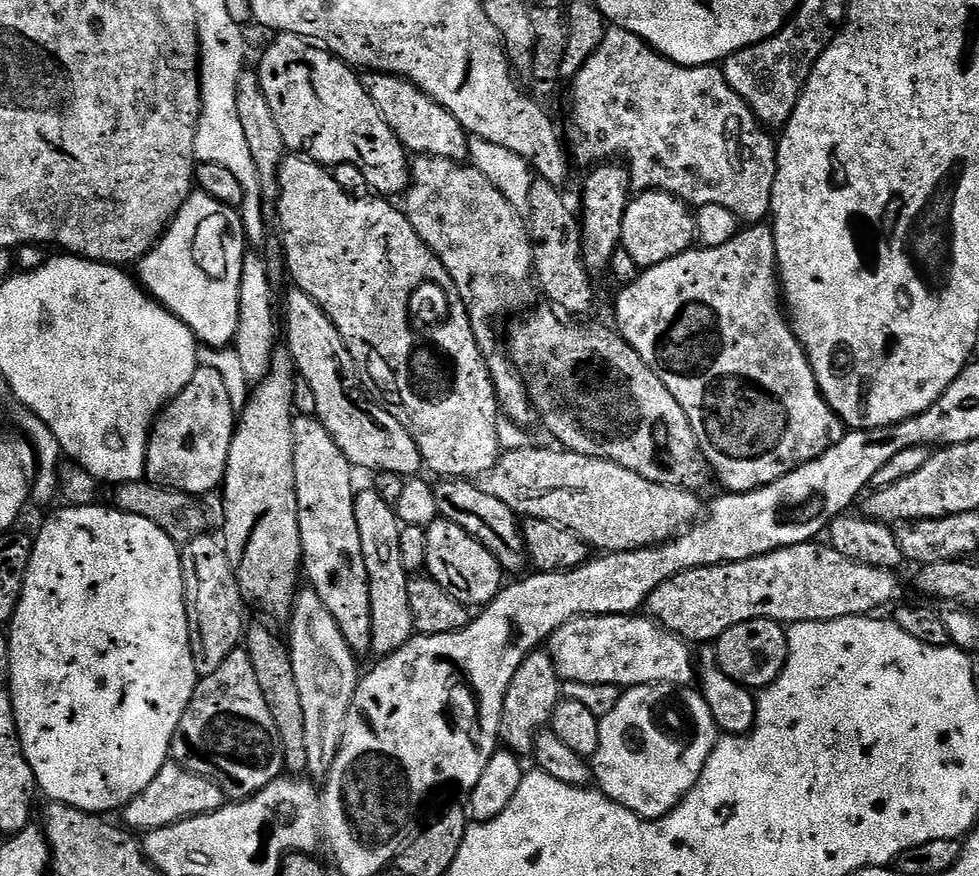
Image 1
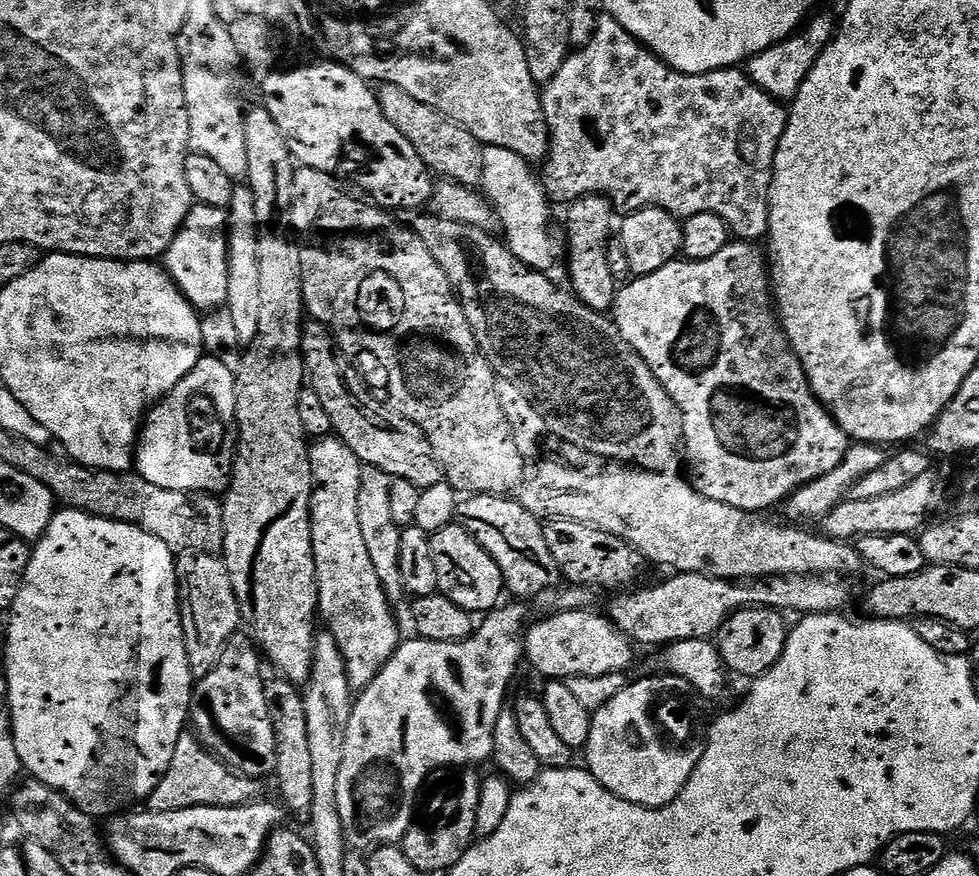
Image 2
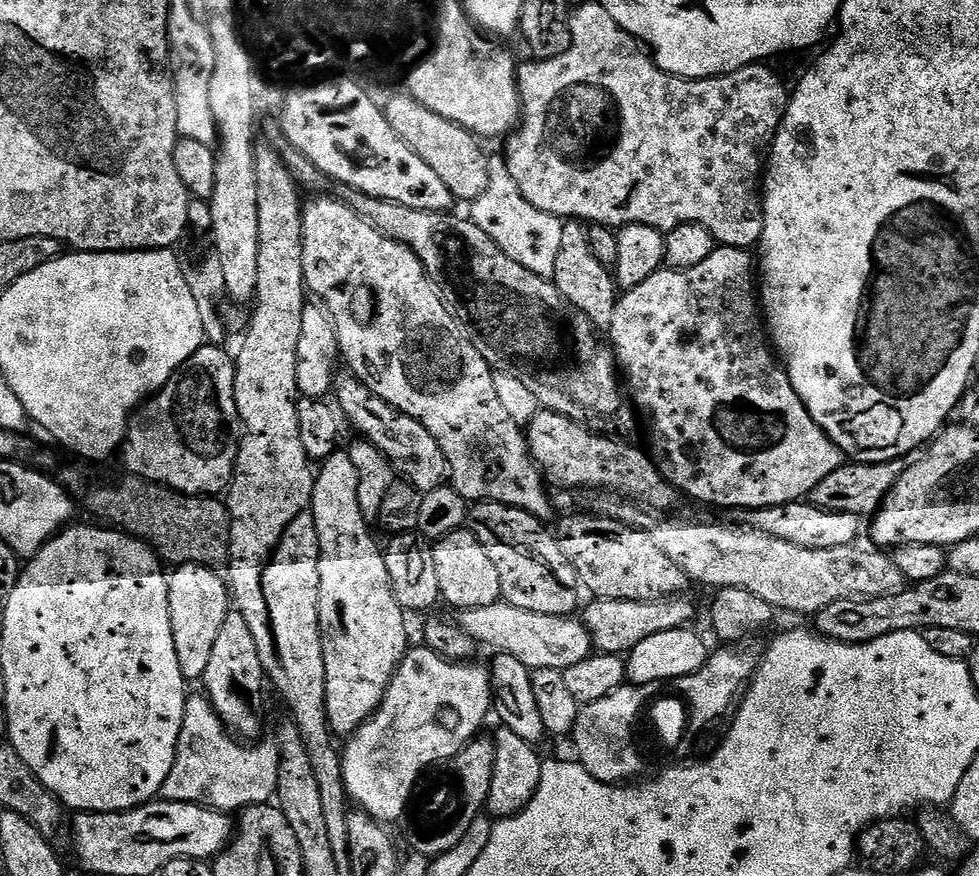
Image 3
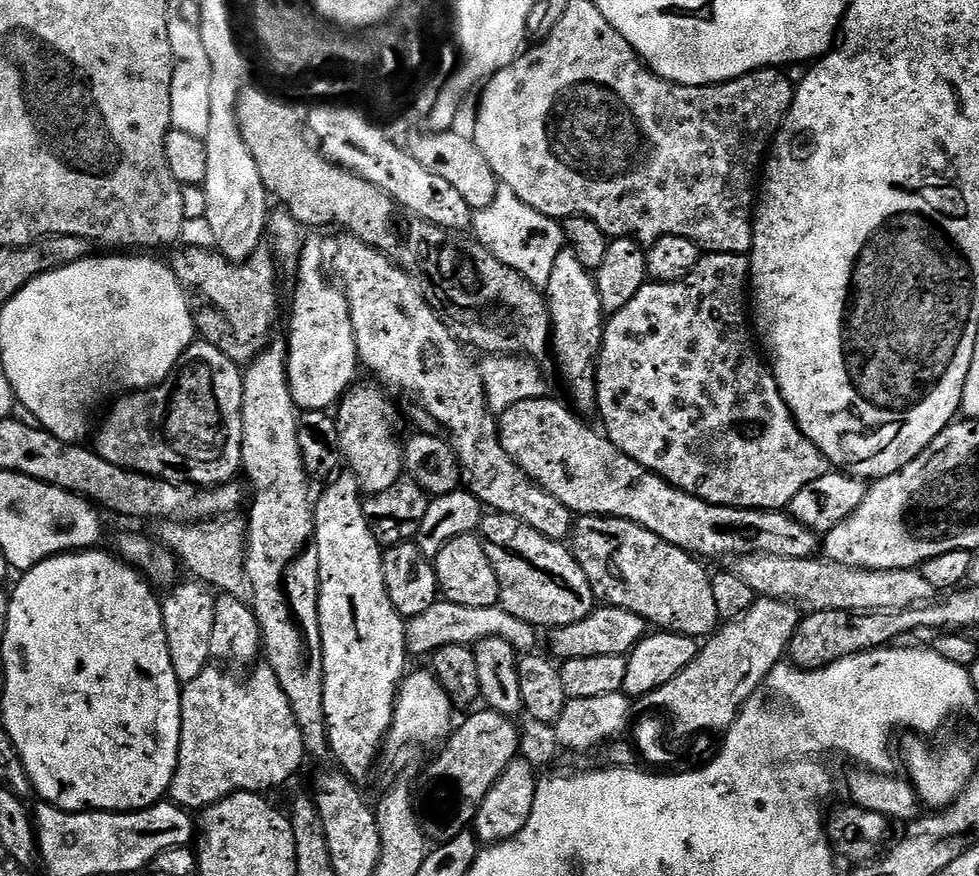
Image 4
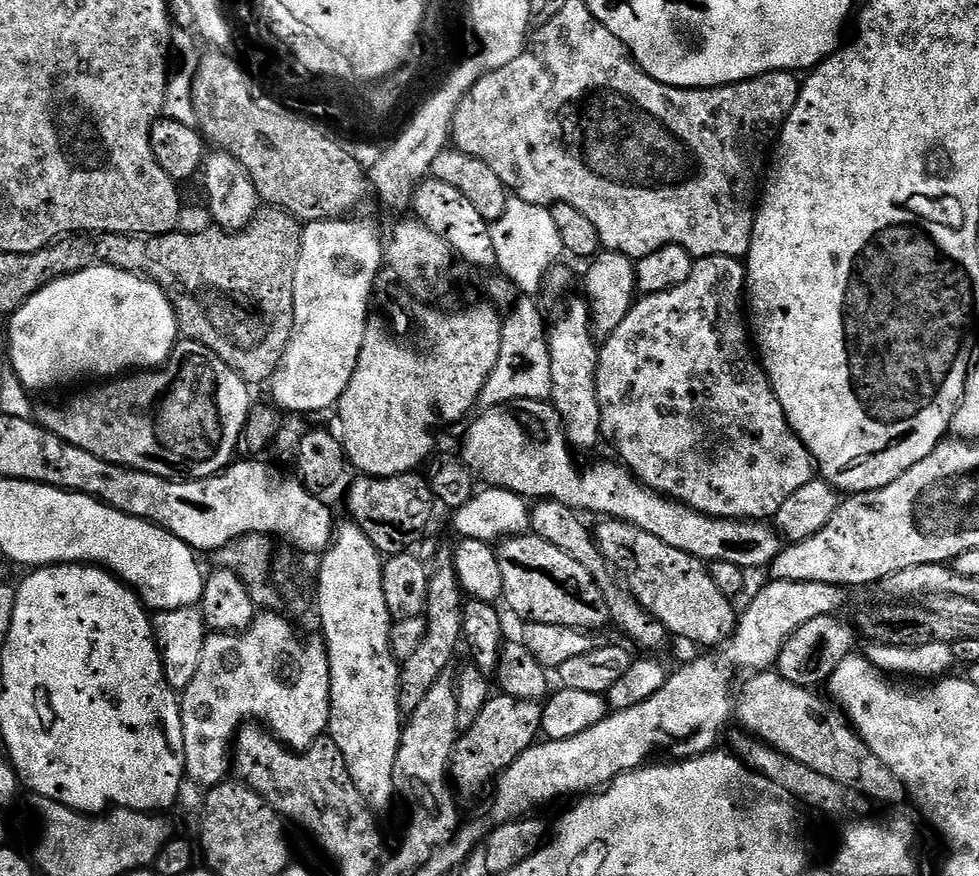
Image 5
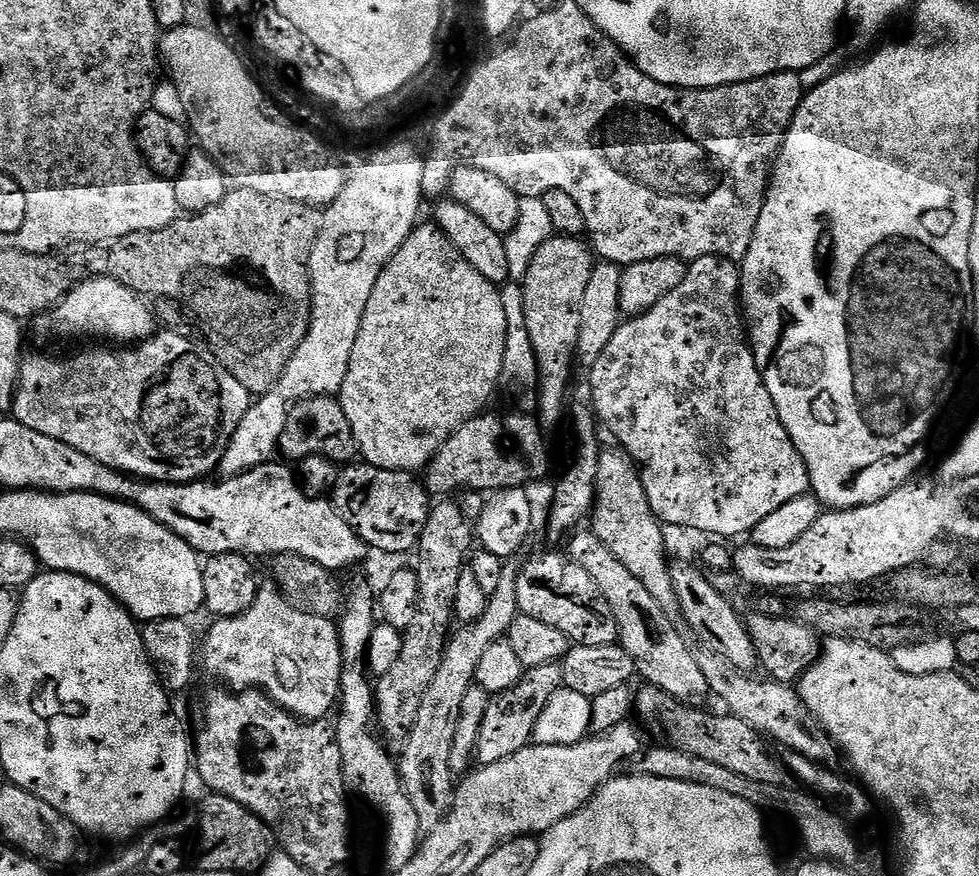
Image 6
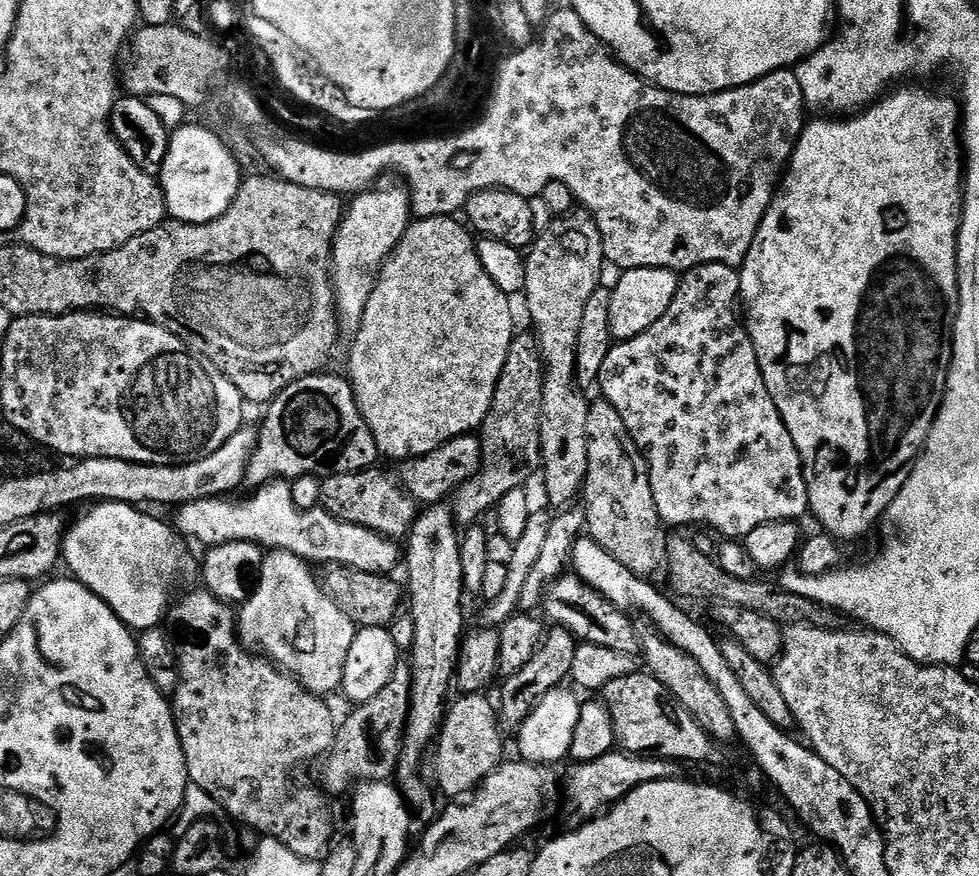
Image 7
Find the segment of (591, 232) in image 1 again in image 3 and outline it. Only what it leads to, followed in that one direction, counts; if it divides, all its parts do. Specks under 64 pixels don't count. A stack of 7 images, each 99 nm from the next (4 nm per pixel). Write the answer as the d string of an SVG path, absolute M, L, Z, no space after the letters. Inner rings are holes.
M569 219L565 223L554 270L553 284L563 294L564 299L585 313L599 331L609 331L616 309L618 289L611 271L602 266L591 253L588 228L581 221Z

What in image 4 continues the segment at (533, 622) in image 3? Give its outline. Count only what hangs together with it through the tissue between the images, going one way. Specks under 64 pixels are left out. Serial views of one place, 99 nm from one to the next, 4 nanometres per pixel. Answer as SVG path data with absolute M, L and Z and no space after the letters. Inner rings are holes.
M443 598L437 599L436 604L430 606L430 610L426 610L426 614L411 617L407 621L404 633L409 653L413 657L424 656L424 658L431 657L432 653L438 651L442 646L451 644L471 646L477 644L482 638L490 637L506 638L506 642L510 642L510 646L514 646L517 653L528 654L535 649L532 647L535 646L536 636L538 636L537 629L533 628L531 624L514 618L514 614L510 614L505 608L458 606Z

